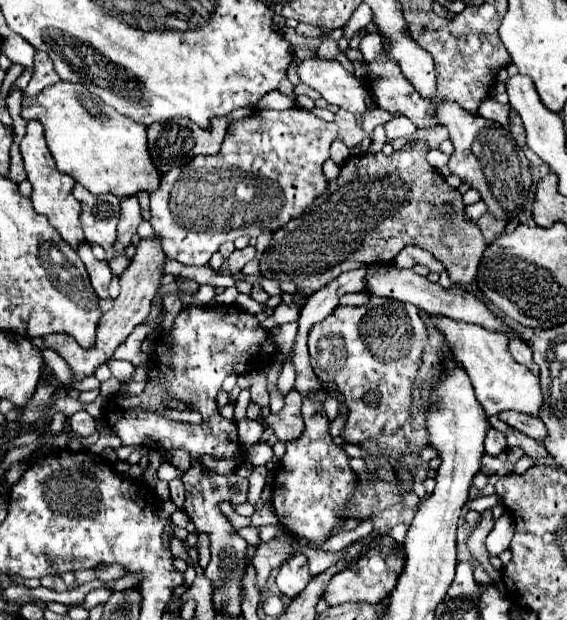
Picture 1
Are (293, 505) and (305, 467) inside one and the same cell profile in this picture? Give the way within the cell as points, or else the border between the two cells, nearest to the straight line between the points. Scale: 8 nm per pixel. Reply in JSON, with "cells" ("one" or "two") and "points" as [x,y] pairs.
{"cells":"one","points":[[291,504],[298,477]]}

